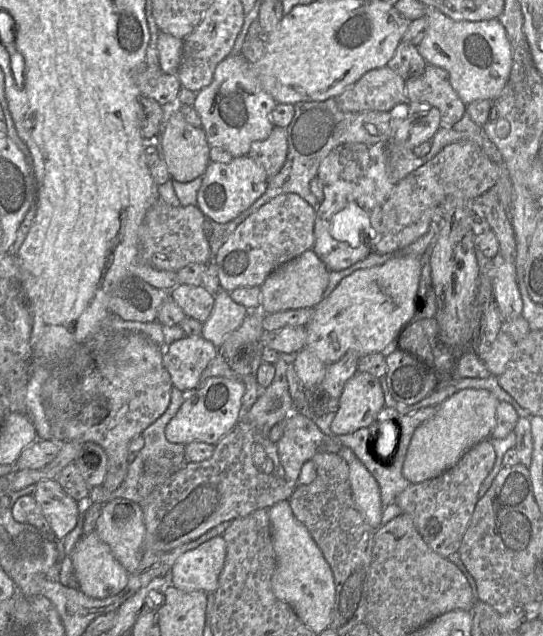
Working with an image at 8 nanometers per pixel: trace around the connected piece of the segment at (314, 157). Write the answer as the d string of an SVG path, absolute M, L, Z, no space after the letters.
M329 98L325 101L299 102L294 104L294 117L286 128L288 150L285 163L275 176L268 179L267 188L262 196L260 196L248 209L227 223L220 224L209 218L205 218L211 224L212 228L212 234L208 238L211 260L214 260L220 247L227 241L239 224L261 206L279 195L295 193L316 210L320 202L310 191L310 181L317 176L319 165L323 159L339 145L345 143L361 143L365 145L385 143L385 145L387 145L388 175L392 183L396 184L408 174L431 160L446 145L455 142L472 142L468 141L469 134L462 134L462 132L458 132L452 128L440 127L431 140L428 154L418 157L413 153L413 150L396 145L392 140L390 119L392 117L399 117L399 113L405 110L404 108L396 109L398 110L392 110L392 112L343 112L338 108L335 98Z

